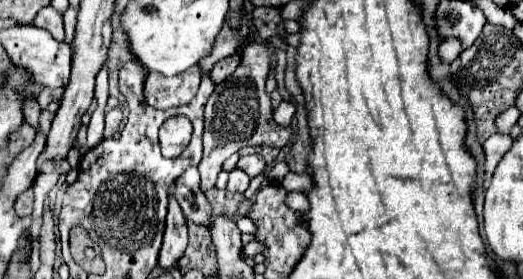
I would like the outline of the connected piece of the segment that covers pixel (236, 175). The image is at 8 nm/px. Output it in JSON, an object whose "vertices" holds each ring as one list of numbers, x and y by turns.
{"vertices":[[234,168,234,170,230,172,230,180,228,180,228,190,230,190,230,192,246,192,248,184,250,184,250,178,248,178,242,170]]}

